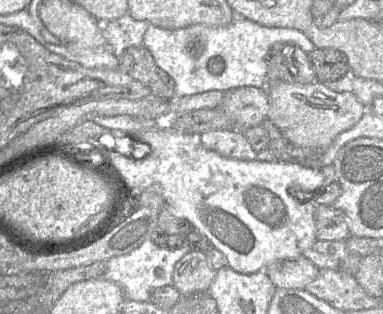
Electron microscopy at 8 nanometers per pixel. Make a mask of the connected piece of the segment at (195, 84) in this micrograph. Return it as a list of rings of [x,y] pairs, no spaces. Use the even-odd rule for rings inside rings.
[[[236,16],[224,27],[196,25],[166,30],[150,25],[143,40],[143,46],[151,52],[157,65],[174,80],[176,98],[242,87],[266,88],[266,55],[276,43],[294,44],[307,54],[315,49],[307,36],[296,29],[266,27]],[[190,42],[201,42],[203,47],[197,53],[192,52],[188,48]]]

